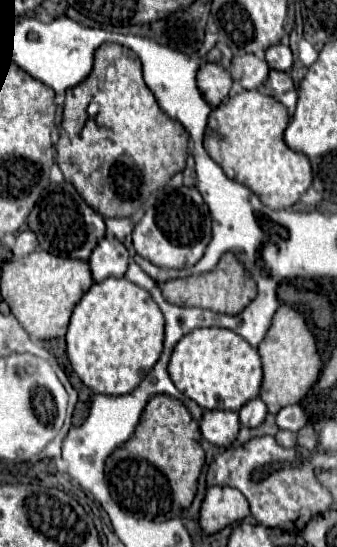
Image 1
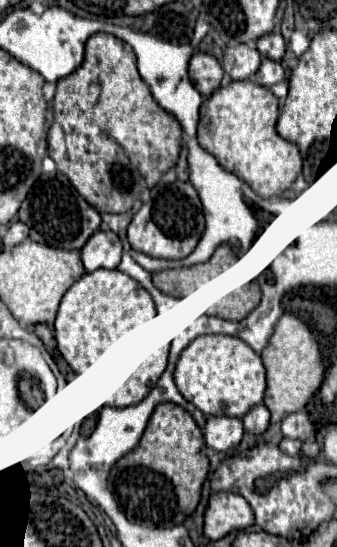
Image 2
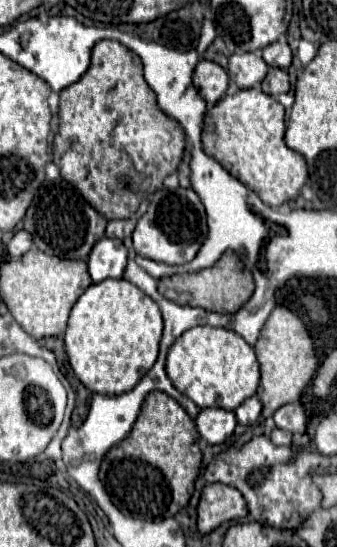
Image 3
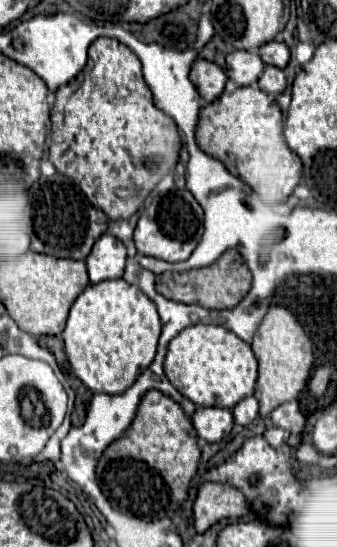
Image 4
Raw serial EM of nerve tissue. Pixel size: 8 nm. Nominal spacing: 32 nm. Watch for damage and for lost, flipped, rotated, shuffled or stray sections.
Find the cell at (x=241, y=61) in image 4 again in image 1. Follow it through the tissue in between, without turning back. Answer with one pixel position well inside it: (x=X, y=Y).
(x=251, y=72)

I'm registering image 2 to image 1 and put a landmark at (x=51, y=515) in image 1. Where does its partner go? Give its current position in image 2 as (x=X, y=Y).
(x=58, y=524)

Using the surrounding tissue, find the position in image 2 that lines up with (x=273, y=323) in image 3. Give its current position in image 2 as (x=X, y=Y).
(x=278, y=330)

